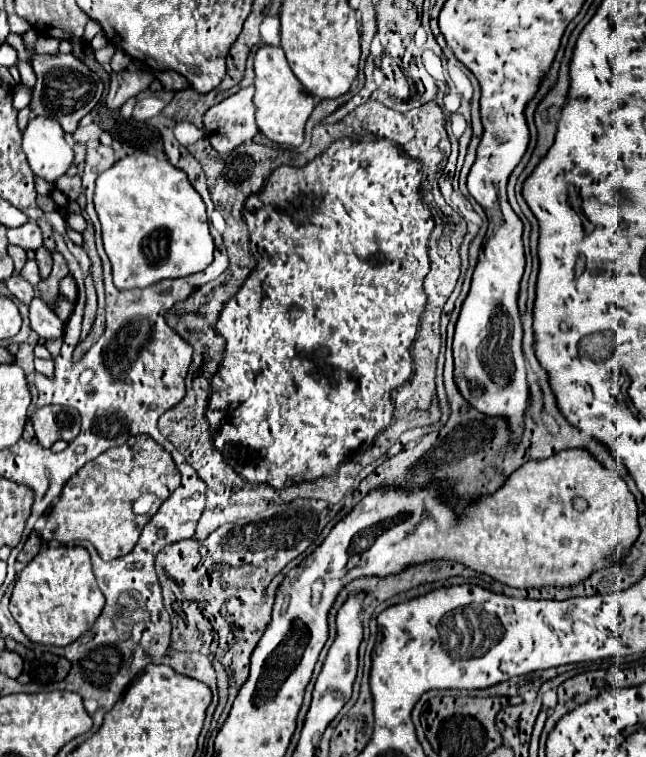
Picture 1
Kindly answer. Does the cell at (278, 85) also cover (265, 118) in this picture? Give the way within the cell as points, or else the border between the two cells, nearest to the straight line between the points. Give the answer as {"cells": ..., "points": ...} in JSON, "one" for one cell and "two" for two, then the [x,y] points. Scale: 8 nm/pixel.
{"cells":"one","points":[[273,102]]}

